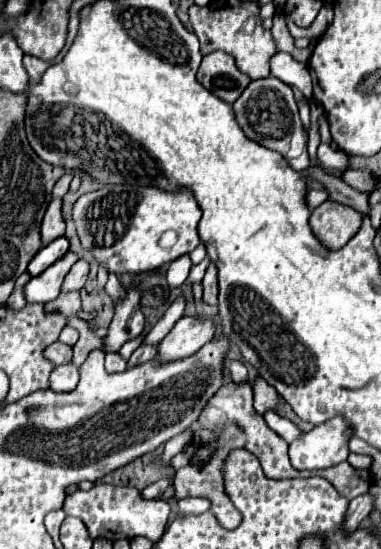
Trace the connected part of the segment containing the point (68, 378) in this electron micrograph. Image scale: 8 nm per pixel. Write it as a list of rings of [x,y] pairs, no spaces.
[[[72,363],[60,365],[50,375],[50,389],[58,391],[58,393],[68,393],[68,391],[74,391],[78,381],[80,381],[80,373],[78,373],[76,365],[72,365]]]

